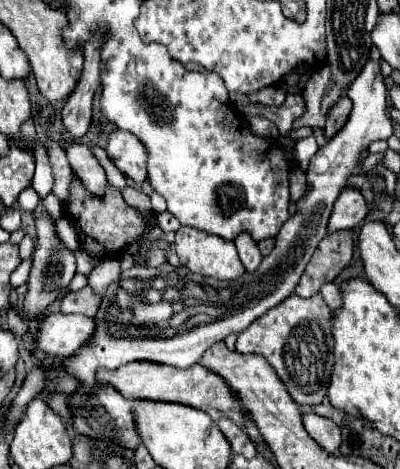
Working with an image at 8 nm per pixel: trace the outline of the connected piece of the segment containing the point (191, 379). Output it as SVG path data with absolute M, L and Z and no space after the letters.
M131 362L117 370L99 370L97 374L99 382L107 382L121 396L125 398L143 398L143 400L167 400L167 402L179 402L197 410L207 412L215 422L219 418L231 418L241 430L247 430L247 424L251 422L251 414L241 408L241 398L237 392L233 392L225 380L221 380L219 374L207 370L201 364L193 364L191 368L175 368L167 364L157 362Z

